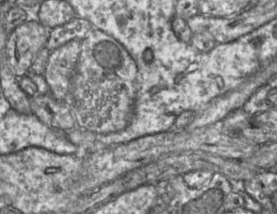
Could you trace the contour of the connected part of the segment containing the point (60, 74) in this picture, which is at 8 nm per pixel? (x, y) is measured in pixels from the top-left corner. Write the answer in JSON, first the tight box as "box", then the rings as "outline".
{"box":[44,40,81,101],"outline":[[[71,40],[50,51],[44,78],[49,85],[49,94],[63,101],[74,74],[80,55],[81,41]]]}

